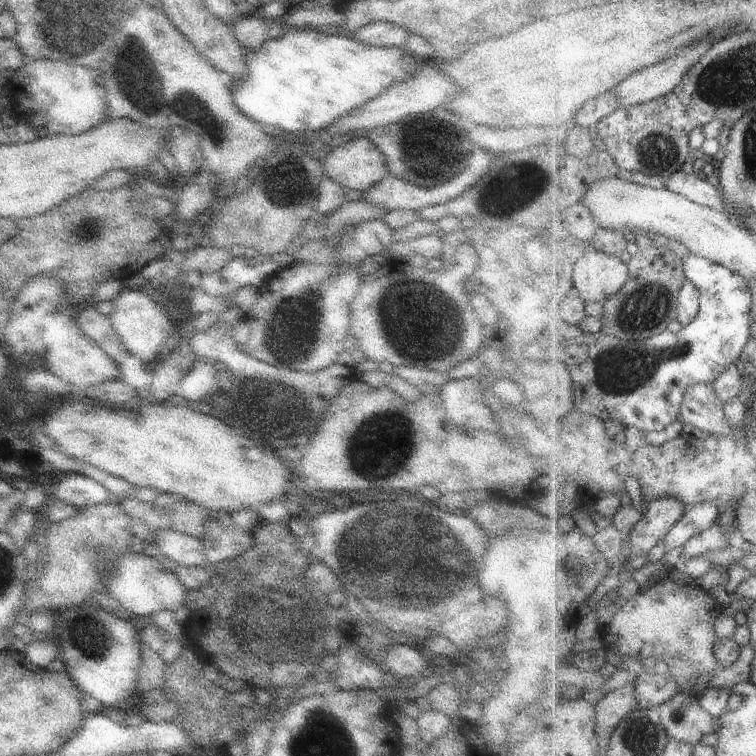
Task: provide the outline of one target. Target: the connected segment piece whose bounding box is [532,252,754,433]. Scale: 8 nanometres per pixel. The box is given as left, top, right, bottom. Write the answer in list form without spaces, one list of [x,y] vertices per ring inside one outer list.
[[[692,252],[685,258],[685,272],[687,278],[701,291],[701,310],[694,323],[678,333],[667,331],[642,341],[626,341],[604,332],[591,334],[581,327],[555,318],[547,323],[535,324],[532,350],[544,360],[561,360],[568,364],[574,377],[577,412],[582,410],[596,414],[602,420],[618,420],[624,422],[626,427],[634,426],[646,433],[663,431],[680,418],[684,394],[690,386],[696,382],[714,383],[724,374],[724,370],[741,359],[746,344],[750,342],[754,322],[751,314],[751,282],[738,272]]]

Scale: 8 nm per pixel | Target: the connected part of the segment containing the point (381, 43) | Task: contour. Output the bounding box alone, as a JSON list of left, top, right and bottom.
[354,21,411,48]

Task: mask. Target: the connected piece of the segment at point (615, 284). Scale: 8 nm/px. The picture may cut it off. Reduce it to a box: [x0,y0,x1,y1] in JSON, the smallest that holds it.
[573,246,630,304]

